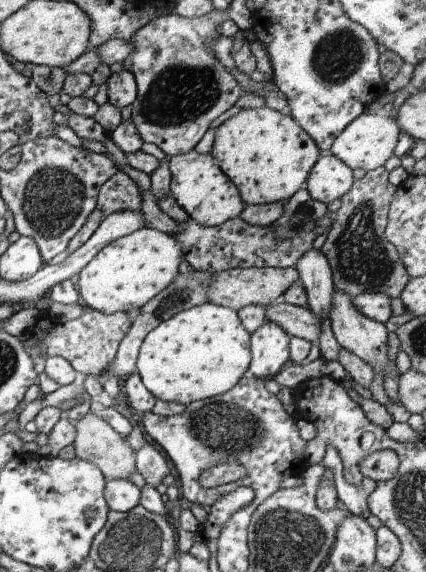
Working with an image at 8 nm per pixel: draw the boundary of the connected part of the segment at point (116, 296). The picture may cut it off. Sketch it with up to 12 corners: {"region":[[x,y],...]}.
{"region":[[143,227],[82,268],[83,306],[140,310],[179,274],[174,235]]}

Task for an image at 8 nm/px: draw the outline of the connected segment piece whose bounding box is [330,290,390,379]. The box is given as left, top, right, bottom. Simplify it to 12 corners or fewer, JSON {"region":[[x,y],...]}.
{"region":[[335,290],[332,331],[344,351],[384,379],[388,330]]}

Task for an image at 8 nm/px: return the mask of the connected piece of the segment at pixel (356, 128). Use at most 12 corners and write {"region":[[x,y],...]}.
{"region":[[363,113],[329,150],[352,171],[394,163],[401,129]]}

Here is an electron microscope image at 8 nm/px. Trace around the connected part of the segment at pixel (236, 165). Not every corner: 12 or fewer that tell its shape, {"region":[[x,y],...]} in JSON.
{"region":[[268,106],[216,130],[211,156],[245,205],[306,188],[319,147]]}

